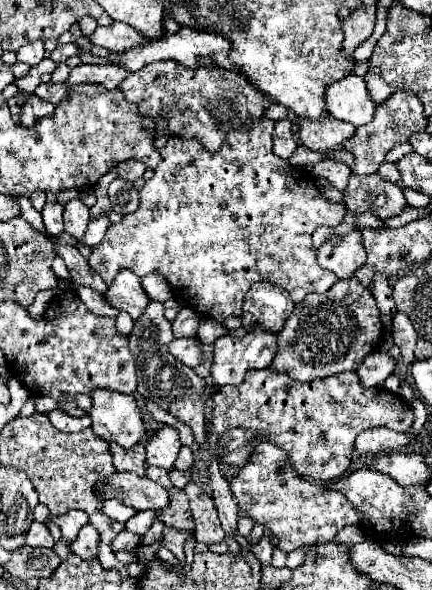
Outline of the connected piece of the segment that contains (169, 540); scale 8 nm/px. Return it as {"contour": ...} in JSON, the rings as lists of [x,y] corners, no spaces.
{"contour":[[[166,526],[162,542],[178,558],[178,556],[184,556],[184,542],[188,536],[192,536],[192,530],[176,530],[176,528]]]}

